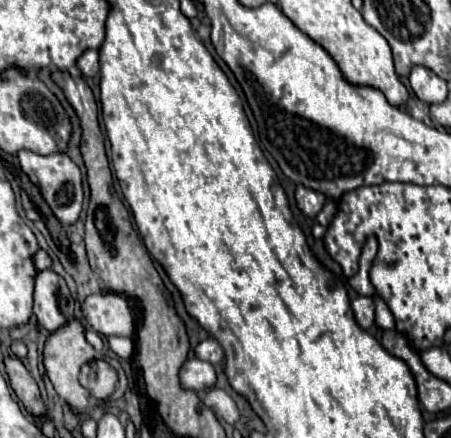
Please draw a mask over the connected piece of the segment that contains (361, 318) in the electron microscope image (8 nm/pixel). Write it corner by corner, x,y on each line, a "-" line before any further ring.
358,296
352,302
352,310
356,316
356,322
366,330
374,324
374,300
370,296

